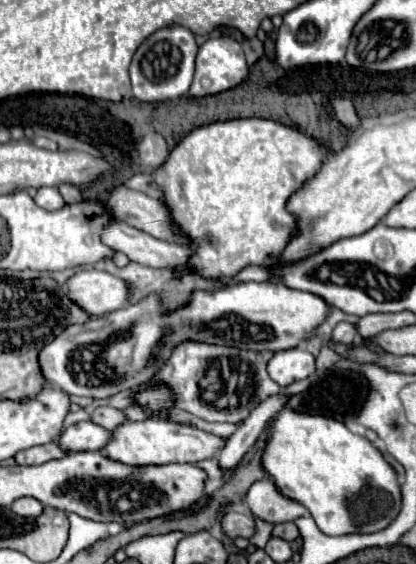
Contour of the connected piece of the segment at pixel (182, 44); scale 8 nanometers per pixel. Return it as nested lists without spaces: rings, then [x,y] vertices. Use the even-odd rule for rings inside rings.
[[[168,25],[152,33],[136,49],[130,63],[134,97],[140,101],[170,101],[184,97],[194,77],[196,53],[198,53],[198,45],[194,41],[194,33],[182,25]]]

